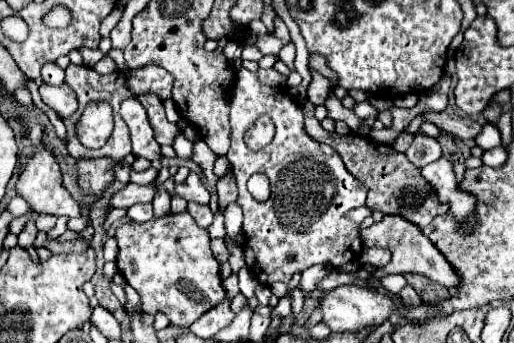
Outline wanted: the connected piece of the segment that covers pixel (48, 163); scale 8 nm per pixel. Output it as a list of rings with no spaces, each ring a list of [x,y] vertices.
[[[36,152],[26,164],[24,172],[16,184],[18,194],[22,194],[30,210],[38,214],[56,214],[56,216],[82,216],[80,204],[70,196],[62,184],[62,172],[58,160],[52,152]]]

